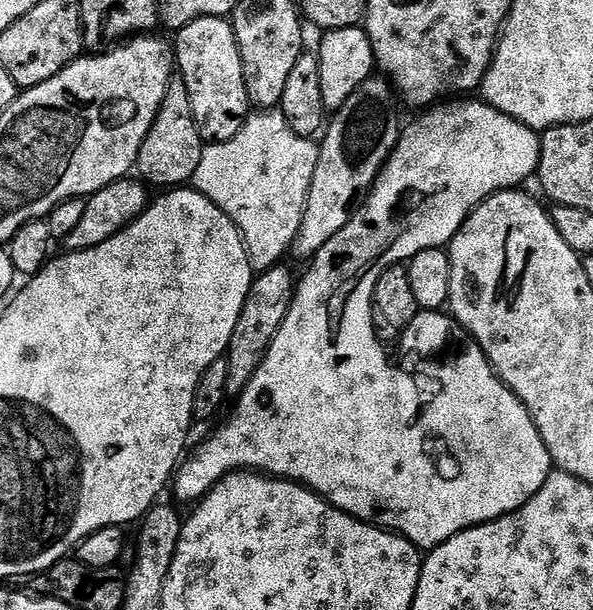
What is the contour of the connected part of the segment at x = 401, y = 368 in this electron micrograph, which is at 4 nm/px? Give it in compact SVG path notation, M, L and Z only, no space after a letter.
M455 99L450 103L428 108L420 112L423 114L408 129L406 126L400 132L395 150L391 152L391 157L384 163L379 178L366 194L367 202L363 206L360 204L352 212L349 223L345 223L345 227L341 227L341 231L337 231L337 235L333 235L333 239L329 239L329 243L325 243L325 247L321 247L321 251L310 258L308 265L311 266L308 267L307 274L298 278L295 297L291 301L289 311L273 343L267 348L263 362L259 364L259 370L253 375L247 388L239 394L237 398L239 406L236 407L235 414L191 458L188 456L178 466L173 477L173 489L175 485L175 493L181 500L191 501L190 503L198 502L229 473L258 471L284 481L295 481L298 485L306 485L311 492L319 494L334 509L348 513L359 521L367 521L371 525L397 533L400 537L413 542L415 548L420 551L430 551L441 543L453 539L453 535L514 513L547 482L553 472L551 456L529 411L521 403L519 396L501 378L495 376L495 368L484 355L482 347L465 336L464 330L457 324L454 316L443 311L420 311L407 324L406 329L402 330L400 337L403 338L399 341L399 362L396 365L391 365L378 335L375 334L373 298L378 277L371 277L371 265L375 262L376 255L389 255L385 253L391 253L394 249L418 251L440 248L458 235L460 227L465 224L476 205L480 205L494 193L522 186L521 183L526 177L536 176L539 167L540 134L529 126L513 120L509 115L497 111L482 99L467 100L471 99Z

